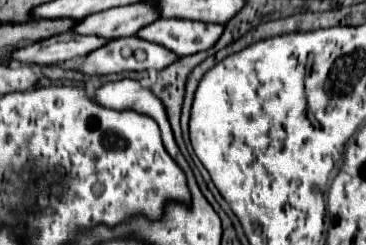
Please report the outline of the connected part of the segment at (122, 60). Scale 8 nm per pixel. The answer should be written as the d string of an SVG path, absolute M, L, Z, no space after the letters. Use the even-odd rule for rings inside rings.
M129 36L107 42L105 46L89 52L87 56L83 56L83 62L75 66L75 70L91 76L117 74L125 70L161 70L177 58L179 56L165 46L145 42L137 36Z

